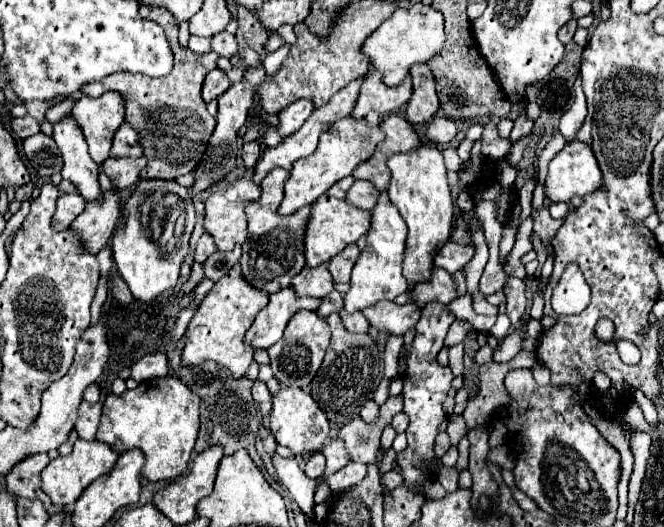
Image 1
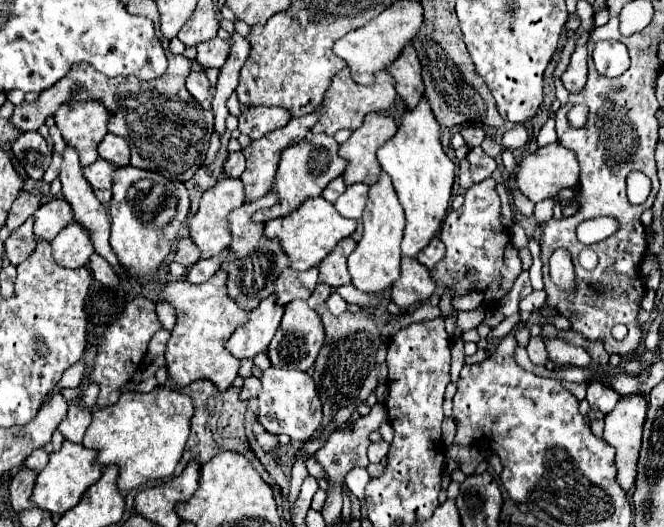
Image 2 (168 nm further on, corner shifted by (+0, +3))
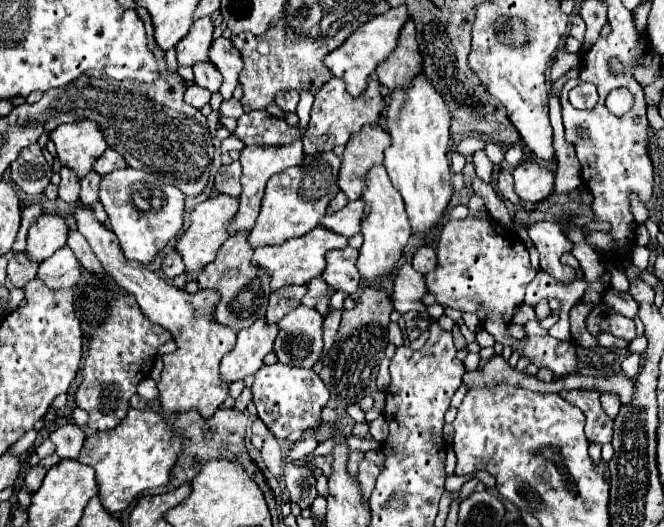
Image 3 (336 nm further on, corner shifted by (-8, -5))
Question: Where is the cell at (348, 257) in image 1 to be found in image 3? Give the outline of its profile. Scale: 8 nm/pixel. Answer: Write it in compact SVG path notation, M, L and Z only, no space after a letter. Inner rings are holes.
M352 247L328 251L322 279L330 287L334 287L336 291L344 291L346 295L356 293L358 283L360 283L360 273L356 269L356 259L358 259L358 251L352 249Z

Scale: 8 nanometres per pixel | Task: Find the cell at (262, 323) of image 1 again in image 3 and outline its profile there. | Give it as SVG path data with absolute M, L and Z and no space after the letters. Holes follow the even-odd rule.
M258 319L248 329L238 333L236 345L230 353L224 355L220 363L220 377L224 381L234 383L248 375L254 375L264 363L264 355L274 349L274 339L278 335L276 325L268 325L264 319Z

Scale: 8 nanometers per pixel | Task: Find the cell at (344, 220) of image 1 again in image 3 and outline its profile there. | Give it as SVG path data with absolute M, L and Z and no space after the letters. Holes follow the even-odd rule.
M318 225L316 229L308 231L304 237L296 237L282 245L266 245L256 249L252 255L252 263L270 275L270 291L276 291L276 289L282 289L284 285L306 285L310 279L322 275L324 263L326 263L324 255L330 249L342 249L346 245L348 245L346 237Z

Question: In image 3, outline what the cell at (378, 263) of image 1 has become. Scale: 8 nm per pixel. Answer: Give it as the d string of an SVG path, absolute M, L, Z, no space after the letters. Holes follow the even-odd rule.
M376 165L366 173L366 189L360 199L364 201L364 217L360 221L360 225L362 225L360 233L364 237L364 243L360 247L358 271L364 279L374 281L374 279L388 275L396 267L412 229L408 223L402 195L392 187L384 165Z

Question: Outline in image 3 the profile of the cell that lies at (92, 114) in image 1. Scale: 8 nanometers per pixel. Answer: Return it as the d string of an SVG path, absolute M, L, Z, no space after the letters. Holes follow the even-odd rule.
M88 119L60 125L48 137L56 145L62 167L74 171L78 177L84 177L92 169L94 161L106 151L106 141L98 125Z

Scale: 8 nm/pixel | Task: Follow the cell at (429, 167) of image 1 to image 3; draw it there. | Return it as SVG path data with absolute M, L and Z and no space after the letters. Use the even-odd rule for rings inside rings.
M424 71L412 79L408 89L394 89L388 97L386 107L386 129L392 137L390 147L384 151L384 167L390 175L392 185L400 191L406 213L412 225L412 231L418 237L424 237L436 221L442 217L450 197L450 161L448 161L448 143L450 143L450 113Z

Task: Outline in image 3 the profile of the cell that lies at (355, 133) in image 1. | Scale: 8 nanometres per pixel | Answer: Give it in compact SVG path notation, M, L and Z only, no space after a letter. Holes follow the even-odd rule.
M328 151L306 155L300 165L288 167L282 173L276 173L272 179L268 179L260 215L248 237L250 247L258 249L264 245L280 245L288 239L302 237L310 229L314 229L326 215L326 207L332 201L332 197L338 193L338 171L340 159L332 151Z

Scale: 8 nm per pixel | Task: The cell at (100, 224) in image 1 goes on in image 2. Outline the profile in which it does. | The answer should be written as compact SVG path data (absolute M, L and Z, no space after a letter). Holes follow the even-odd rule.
M80 223L66 225L58 237L52 241L52 253L58 265L62 267L84 267L88 263L88 257L94 253L92 249L92 237L88 237L88 231L80 227Z

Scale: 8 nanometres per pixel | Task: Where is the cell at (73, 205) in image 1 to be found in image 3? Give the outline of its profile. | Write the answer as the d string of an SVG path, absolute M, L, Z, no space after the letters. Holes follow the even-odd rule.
M42 215L28 229L24 253L28 255L30 261L42 263L66 245L66 237L68 237L68 225L62 217Z

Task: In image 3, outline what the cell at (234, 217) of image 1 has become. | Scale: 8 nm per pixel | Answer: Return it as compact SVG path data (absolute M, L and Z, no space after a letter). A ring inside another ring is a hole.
M212 195L204 203L194 207L194 211L190 215L190 227L176 241L176 251L182 255L186 271L196 273L196 271L204 269L204 265L212 263L220 245L228 239L226 225L228 225L228 221L232 221L236 211L238 211L238 197L228 197L228 195Z

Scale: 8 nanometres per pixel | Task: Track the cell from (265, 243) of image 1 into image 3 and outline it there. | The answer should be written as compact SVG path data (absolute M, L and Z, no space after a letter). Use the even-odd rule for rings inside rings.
M240 231L234 237L228 237L220 247L216 259L196 275L200 289L212 289L220 295L220 301L214 309L214 321L234 331L250 327L254 321L262 319L270 295L270 277L264 269L252 265L252 247L248 245L246 237L248 231Z

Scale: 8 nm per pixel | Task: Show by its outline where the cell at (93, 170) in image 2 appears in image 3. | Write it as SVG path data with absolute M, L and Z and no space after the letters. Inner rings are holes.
M90 171L86 177L80 179L80 197L78 203L90 207L92 203L98 201L98 185L100 185L100 175L96 171Z

